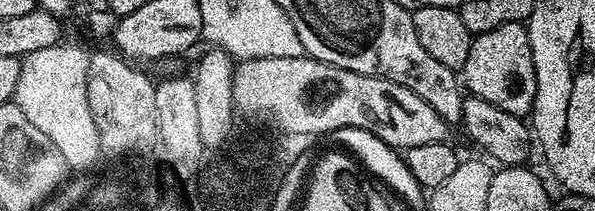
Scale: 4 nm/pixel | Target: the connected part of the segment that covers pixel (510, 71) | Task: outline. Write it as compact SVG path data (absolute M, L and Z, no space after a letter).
M522 22L502 24L502 28L494 28L494 32L475 35L470 56L466 56L462 82L469 95L502 108L502 112L531 115L536 95L536 73L528 43L527 25Z

